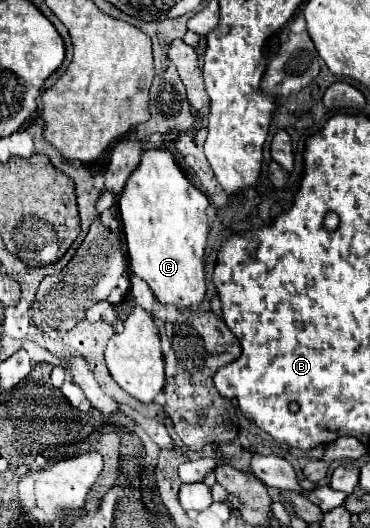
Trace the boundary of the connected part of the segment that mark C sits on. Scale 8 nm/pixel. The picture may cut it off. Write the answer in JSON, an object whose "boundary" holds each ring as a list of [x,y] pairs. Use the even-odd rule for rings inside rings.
{"boundary":[[[163,148],[143,150],[141,162],[129,176],[117,204],[119,204],[119,216],[121,216],[121,224],[125,232],[127,258],[129,258],[131,272],[141,276],[149,284],[149,288],[153,290],[153,294],[157,296],[161,304],[199,306],[201,300],[205,298],[203,250],[205,250],[207,234],[209,234],[209,218],[207,218],[209,200],[185,176],[181,166],[177,164],[175,154]]]}

